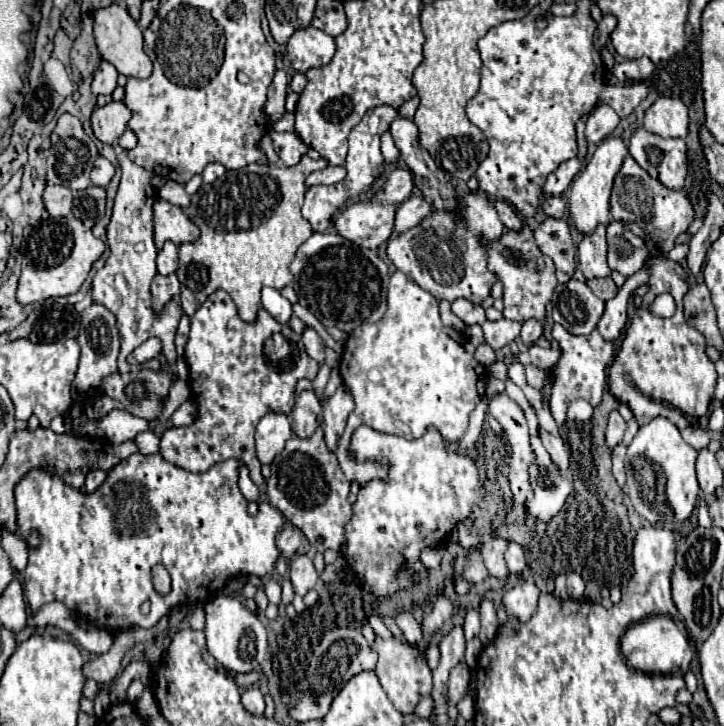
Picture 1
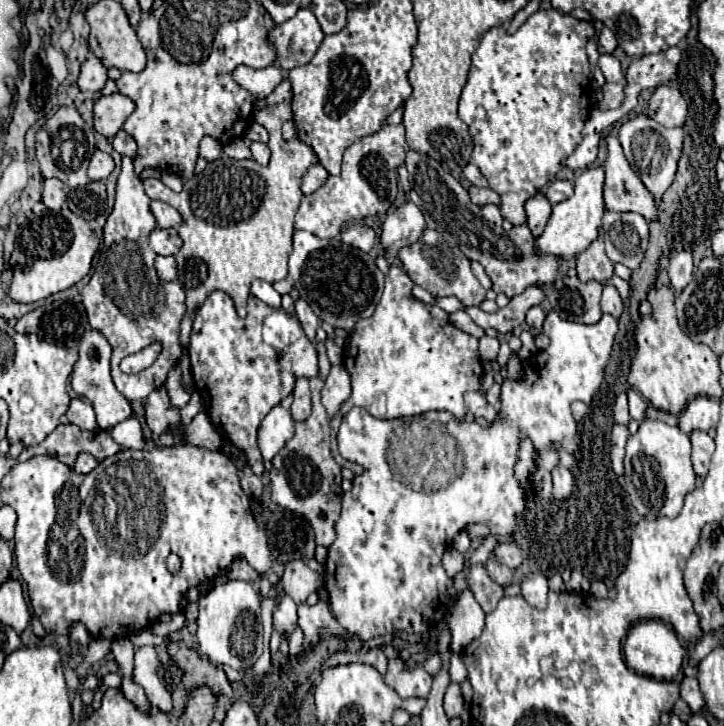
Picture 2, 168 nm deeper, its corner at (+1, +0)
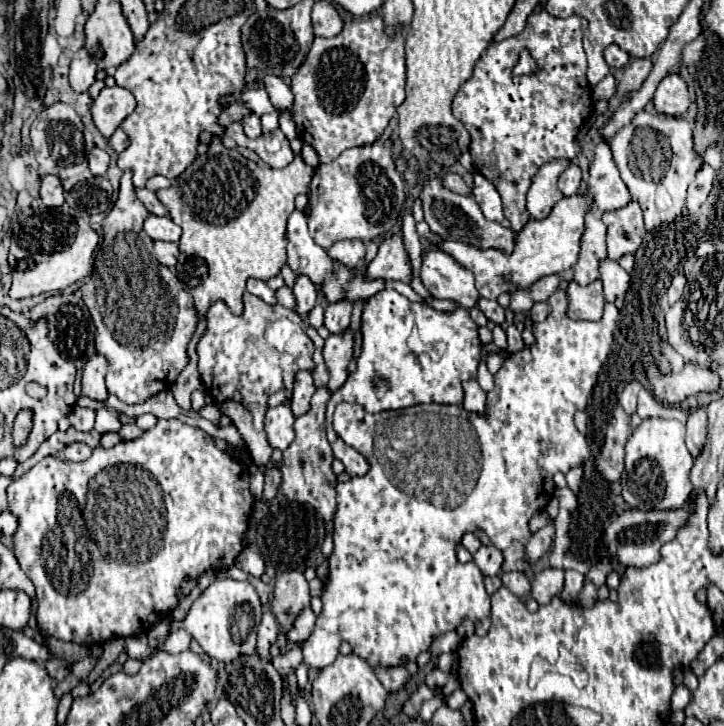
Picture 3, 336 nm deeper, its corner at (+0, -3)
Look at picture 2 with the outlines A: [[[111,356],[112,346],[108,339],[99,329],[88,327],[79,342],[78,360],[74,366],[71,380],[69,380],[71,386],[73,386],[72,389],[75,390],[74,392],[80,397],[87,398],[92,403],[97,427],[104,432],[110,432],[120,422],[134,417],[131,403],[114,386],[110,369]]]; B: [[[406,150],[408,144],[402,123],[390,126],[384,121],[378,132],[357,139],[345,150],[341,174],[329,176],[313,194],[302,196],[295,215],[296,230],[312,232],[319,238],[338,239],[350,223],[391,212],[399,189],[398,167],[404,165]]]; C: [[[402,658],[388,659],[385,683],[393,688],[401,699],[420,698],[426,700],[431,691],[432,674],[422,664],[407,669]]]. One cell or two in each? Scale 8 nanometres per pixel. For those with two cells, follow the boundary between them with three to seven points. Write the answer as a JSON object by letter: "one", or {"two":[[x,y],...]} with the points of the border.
{"A":"one","B":"one","C":"one"}

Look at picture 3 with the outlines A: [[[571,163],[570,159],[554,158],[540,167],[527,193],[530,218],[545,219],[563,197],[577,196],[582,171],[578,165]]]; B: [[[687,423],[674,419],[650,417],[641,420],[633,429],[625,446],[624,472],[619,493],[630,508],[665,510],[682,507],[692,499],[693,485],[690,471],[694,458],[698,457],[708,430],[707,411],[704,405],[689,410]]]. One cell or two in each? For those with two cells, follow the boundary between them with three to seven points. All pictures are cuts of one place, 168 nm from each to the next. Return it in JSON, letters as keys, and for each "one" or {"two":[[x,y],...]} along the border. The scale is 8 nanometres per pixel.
{"A":{"two":[[570,165],[557,178],[557,187],[565,196]]},"B":{"two":[[685,423],[684,441],[693,458]]}}

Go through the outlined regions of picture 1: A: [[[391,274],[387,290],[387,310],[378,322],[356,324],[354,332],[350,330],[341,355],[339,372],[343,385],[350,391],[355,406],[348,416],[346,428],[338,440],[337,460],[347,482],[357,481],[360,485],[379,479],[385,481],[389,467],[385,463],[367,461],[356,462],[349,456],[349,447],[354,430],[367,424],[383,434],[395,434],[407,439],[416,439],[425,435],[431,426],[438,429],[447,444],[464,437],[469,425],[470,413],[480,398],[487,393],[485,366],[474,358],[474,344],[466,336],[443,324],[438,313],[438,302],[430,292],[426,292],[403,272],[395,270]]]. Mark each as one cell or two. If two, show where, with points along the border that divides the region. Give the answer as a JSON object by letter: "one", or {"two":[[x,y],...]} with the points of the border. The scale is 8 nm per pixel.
{"A":"one"}

